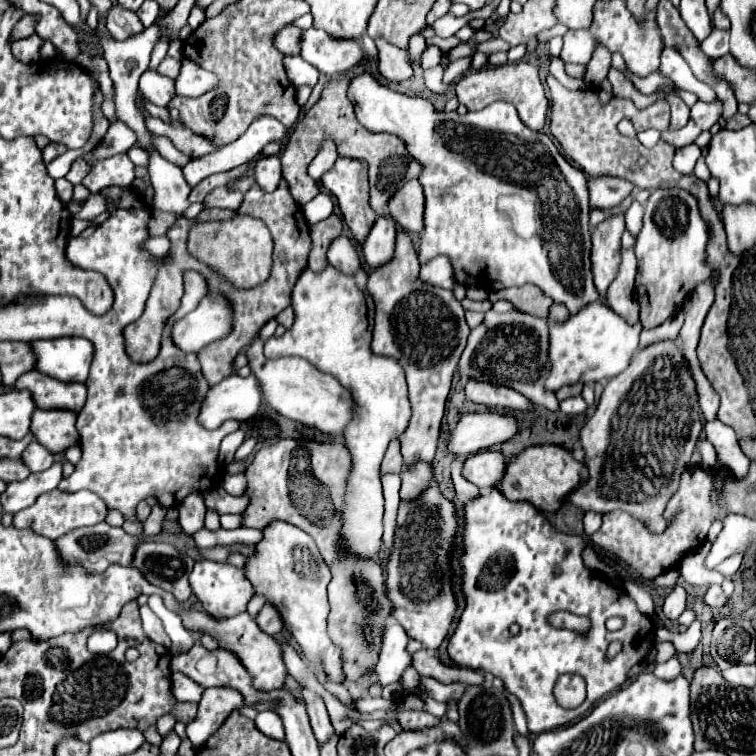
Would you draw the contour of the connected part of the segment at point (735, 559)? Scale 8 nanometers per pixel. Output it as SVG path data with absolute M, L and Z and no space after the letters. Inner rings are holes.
M735 554L729 558L726 558L715 569L721 574L726 574L727 577L734 575L740 568L743 560L742 554Z

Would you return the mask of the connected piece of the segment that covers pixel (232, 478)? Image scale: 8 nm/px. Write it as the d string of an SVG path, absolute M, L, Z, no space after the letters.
M225 472L223 474L223 490L231 496L241 496L245 494L245 488L247 488L247 478L245 478L245 472L237 472L237 474L229 474Z

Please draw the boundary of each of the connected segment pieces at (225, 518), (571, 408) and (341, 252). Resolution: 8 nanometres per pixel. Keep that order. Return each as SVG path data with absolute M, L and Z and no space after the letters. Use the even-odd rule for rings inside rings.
M223 514L221 516L221 526L225 530L233 530L233 528L239 528L243 522L243 514Z
M575 396L575 398L567 398L561 402L561 412L569 414L569 416L577 416L577 414L583 414L587 410L587 404L581 396Z
M339 236L329 252L327 252L327 258L329 258L329 264L337 270L341 270L343 274L355 274L361 266L361 260L359 260L359 254L353 246L353 242L347 238L347 236Z

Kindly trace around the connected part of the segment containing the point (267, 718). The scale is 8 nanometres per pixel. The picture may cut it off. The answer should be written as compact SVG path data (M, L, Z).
M273 710L269 712L259 712L257 718L255 718L255 726L269 738L275 738L275 740L285 740L285 730L283 730L283 722L281 722L281 716L275 714Z

